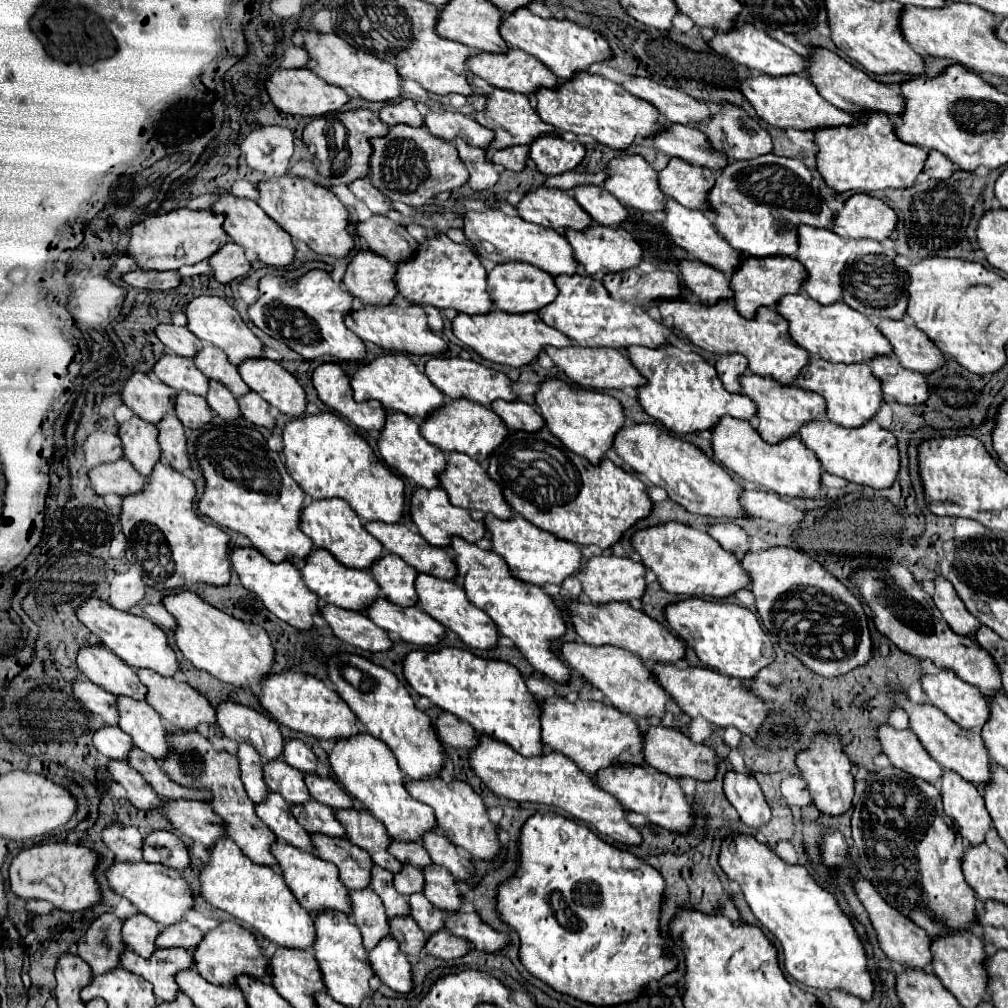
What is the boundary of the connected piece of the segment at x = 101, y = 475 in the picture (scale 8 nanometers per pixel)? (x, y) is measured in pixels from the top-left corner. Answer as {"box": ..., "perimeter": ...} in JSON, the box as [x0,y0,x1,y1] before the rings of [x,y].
{"box":[89,459,147,497],"perimeter":[[[127,459],[93,467],[89,471],[89,479],[97,495],[115,493],[119,497],[127,497],[127,495],[143,491],[147,483],[147,479],[139,475]]]}

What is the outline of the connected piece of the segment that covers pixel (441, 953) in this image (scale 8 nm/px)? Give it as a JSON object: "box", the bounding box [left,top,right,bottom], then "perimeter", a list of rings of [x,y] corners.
{"box":[425,929,469,961],"perimeter":[[[443,929],[443,931],[437,931],[429,937],[425,951],[437,959],[451,961],[451,959],[463,957],[469,951],[469,941],[463,937],[457,937],[449,929]]]}

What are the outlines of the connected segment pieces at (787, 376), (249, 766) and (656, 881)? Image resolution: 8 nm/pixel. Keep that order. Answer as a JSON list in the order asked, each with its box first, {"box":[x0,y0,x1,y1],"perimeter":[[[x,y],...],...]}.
[{"box":[659,299,811,385],"perimeter":[[[673,299],[659,301],[659,311],[663,325],[671,327],[673,331],[681,331],[697,347],[715,355],[741,353],[749,359],[749,367],[755,375],[767,375],[781,385],[793,385],[801,369],[811,361],[811,353],[799,349],[799,345],[795,345],[795,341],[787,337],[787,321],[783,321],[783,317],[775,313],[775,309],[761,307],[755,319],[743,319],[735,309],[733,301],[721,301],[713,307],[707,307],[683,299]]]},{"box":[237,743,269,803],"perimeter":[[[247,743],[239,745],[237,757],[239,757],[239,765],[241,765],[241,781],[251,797],[251,801],[253,803],[263,801],[263,797],[267,797],[267,793],[269,793],[269,787],[263,781],[263,759]]]},{"box":[497,813,677,1007],"perimeter":[[[535,813],[533,817],[527,819],[523,831],[521,831],[521,865],[519,871],[515,873],[515,877],[511,877],[507,883],[503,883],[499,887],[499,897],[497,897],[497,909],[499,915],[505,923],[509,923],[521,939],[521,949],[519,949],[519,957],[521,963],[527,967],[527,971],[531,975],[535,975],[537,979],[541,979],[543,983],[547,983],[551,989],[555,989],[557,993],[563,995],[571,995],[583,1003],[595,1005],[595,1007],[613,1007],[613,1005],[621,1005],[621,1003],[631,1003],[635,999],[639,999],[645,991],[645,987],[651,981],[659,981],[663,979],[667,973],[677,969],[677,959],[669,957],[667,949],[663,947],[663,939],[661,939],[661,931],[659,931],[659,911],[661,905],[665,901],[665,881],[661,877],[661,873],[657,869],[653,869],[649,863],[645,863],[643,859],[635,857],[629,851],[619,851],[617,847],[605,843],[599,835],[595,835],[589,827],[579,825],[563,815],[557,813]]]}]

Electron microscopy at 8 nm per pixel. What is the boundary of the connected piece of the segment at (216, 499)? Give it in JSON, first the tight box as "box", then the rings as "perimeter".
{"box":[197,427,315,563],"perimeter":[[[215,427],[203,431],[197,441],[207,487],[199,501],[199,511],[219,527],[243,533],[269,561],[301,563],[315,549],[311,539],[299,529],[305,493],[287,473],[281,457],[269,451],[265,437],[249,427]]]}

